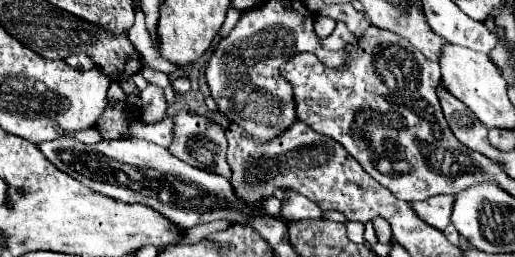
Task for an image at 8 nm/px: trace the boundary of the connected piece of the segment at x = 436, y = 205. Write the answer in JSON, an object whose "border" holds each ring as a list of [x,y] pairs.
{"border":[[[429,197],[427,201],[413,201],[411,207],[413,211],[431,227],[443,231],[451,221],[451,207],[453,207],[455,197]]]}

